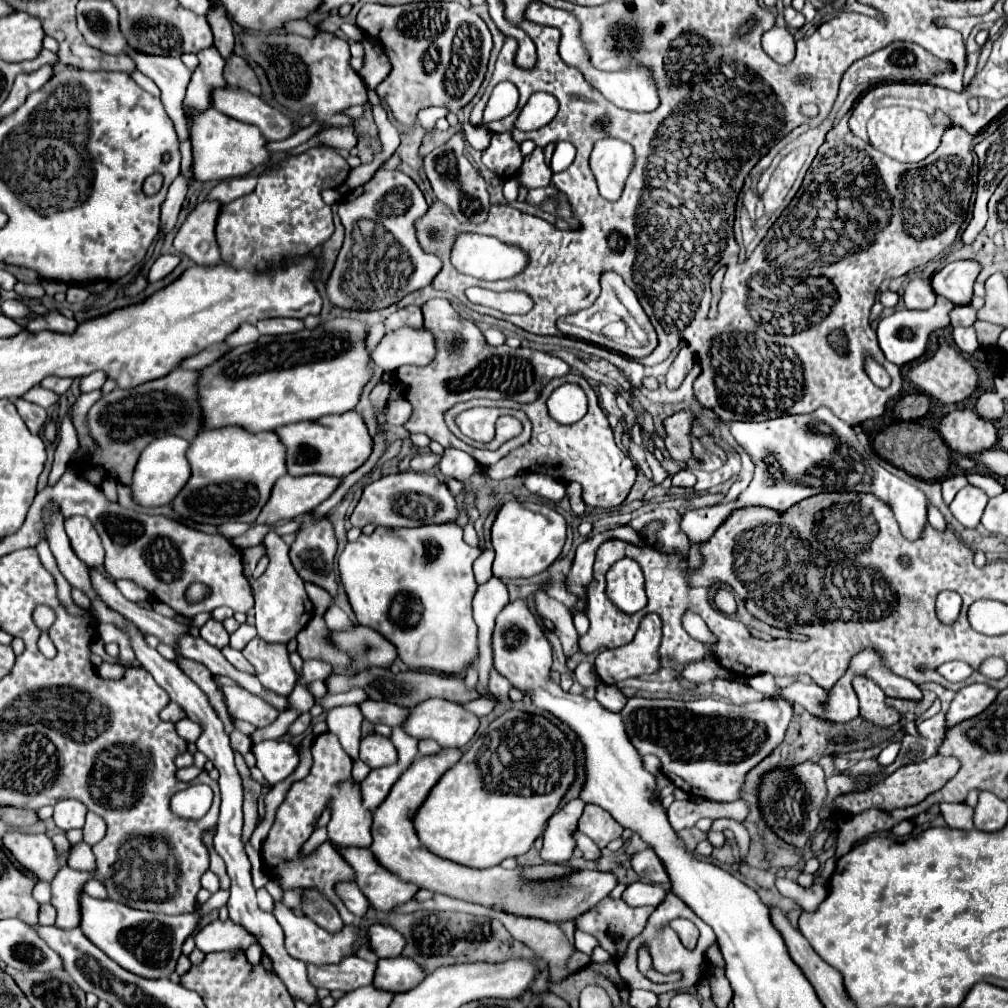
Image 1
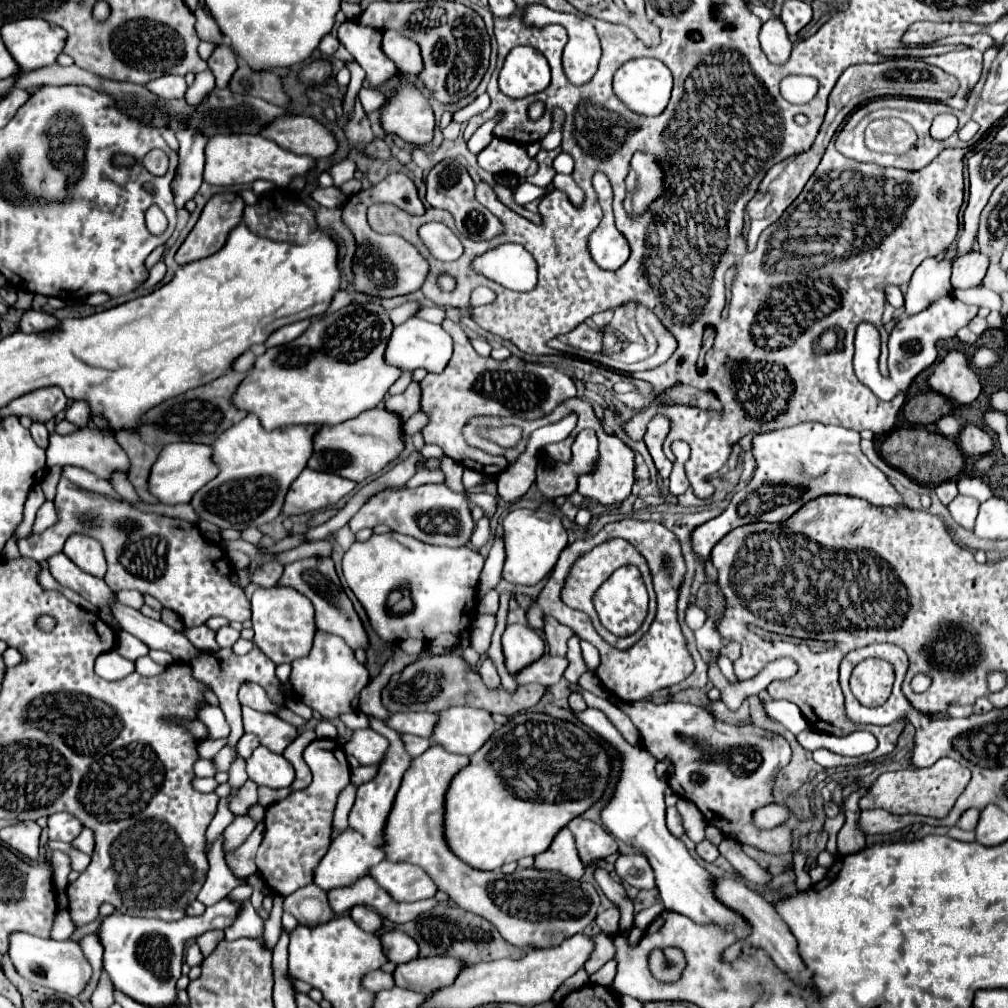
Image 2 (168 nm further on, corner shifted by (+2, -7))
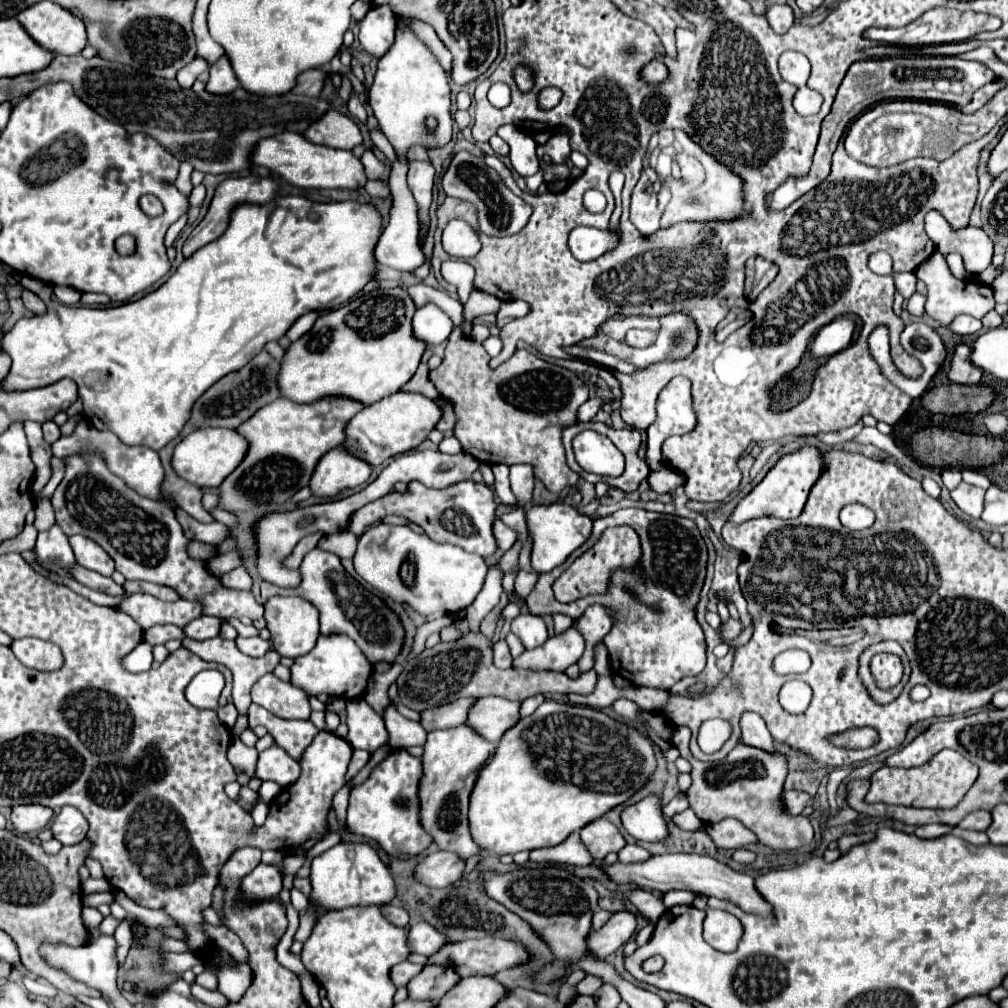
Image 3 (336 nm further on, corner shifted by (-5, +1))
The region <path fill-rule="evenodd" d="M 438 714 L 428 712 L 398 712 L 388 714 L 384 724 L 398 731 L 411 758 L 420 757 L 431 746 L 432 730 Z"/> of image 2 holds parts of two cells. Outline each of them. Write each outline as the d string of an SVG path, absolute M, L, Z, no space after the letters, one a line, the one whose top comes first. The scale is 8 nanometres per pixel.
M398 712L388 714L384 724L400 734L431 738L438 714L428 712Z
M401 734L401 738L403 739L404 747L411 758L420 757L432 744L430 738L418 737L411 734Z

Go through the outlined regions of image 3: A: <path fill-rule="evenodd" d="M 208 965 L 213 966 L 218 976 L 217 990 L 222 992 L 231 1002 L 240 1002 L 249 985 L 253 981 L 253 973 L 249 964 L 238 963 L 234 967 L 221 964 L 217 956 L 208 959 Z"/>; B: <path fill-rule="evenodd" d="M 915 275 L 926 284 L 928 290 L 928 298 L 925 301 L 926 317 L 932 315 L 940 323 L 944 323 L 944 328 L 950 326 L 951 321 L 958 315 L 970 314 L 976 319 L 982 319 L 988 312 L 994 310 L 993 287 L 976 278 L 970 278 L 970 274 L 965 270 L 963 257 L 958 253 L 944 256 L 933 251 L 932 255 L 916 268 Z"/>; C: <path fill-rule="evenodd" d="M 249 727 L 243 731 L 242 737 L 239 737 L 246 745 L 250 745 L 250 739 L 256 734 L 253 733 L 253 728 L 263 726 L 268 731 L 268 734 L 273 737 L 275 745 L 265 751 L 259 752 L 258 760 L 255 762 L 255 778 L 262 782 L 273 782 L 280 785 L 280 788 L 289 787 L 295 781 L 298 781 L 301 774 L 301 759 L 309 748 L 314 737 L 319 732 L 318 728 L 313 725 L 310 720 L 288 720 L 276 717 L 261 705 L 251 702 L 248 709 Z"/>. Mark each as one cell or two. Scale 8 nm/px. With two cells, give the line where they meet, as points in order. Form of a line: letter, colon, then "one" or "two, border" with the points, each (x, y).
A: one
B: two, border (945, 256), (945, 263), (954, 275), (961, 276), (964, 279), (970, 278)
C: two, border (275, 745), (277, 744), (283, 748), (299, 762)

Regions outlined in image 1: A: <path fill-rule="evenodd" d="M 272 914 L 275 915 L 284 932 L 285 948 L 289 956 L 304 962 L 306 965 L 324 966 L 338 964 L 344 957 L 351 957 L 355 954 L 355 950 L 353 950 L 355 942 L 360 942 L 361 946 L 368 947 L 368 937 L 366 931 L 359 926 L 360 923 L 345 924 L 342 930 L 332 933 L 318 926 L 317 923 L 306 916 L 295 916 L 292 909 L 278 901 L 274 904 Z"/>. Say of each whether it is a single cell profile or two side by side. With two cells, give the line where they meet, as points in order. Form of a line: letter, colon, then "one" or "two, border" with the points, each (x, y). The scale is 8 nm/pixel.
A: one

